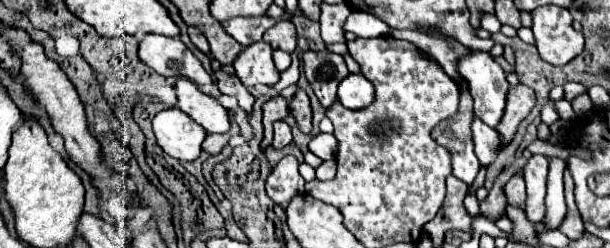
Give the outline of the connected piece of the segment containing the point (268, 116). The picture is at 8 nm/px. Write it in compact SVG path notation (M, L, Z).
M276 96L272 100L268 100L264 106L262 106L262 112L264 112L264 118L262 118L262 124L264 124L264 138L260 142L262 150L266 150L272 142L272 124L276 120L282 120L284 116L290 114L288 110L288 102L282 98L282 96Z

